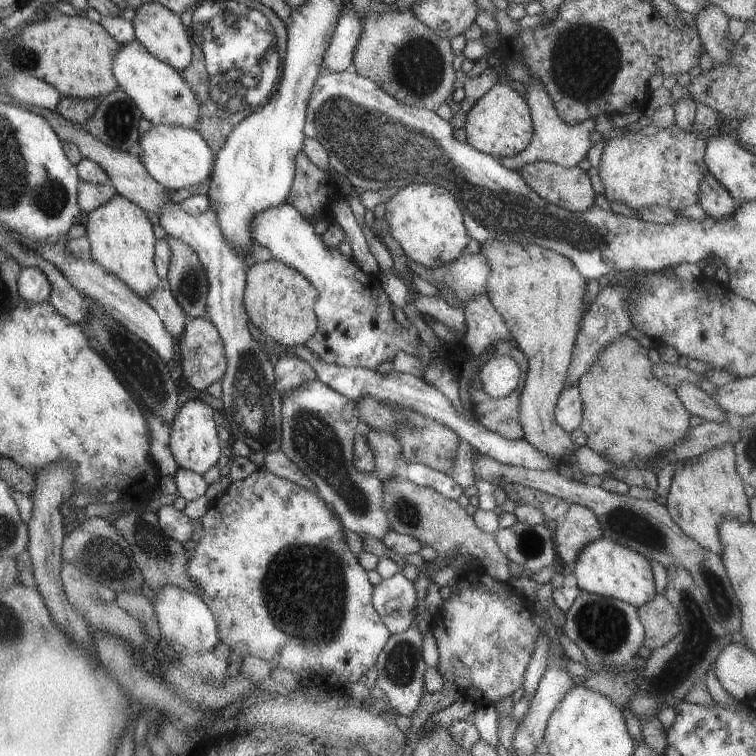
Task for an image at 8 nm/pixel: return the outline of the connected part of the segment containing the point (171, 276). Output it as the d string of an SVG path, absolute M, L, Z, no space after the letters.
M166 236L171 262L166 285L190 319L203 318L207 312L208 280L197 255L176 238Z

